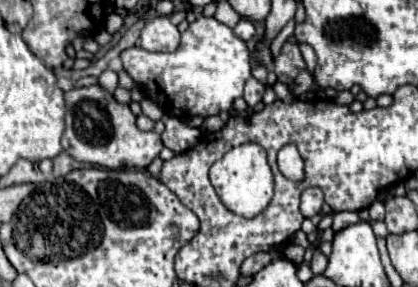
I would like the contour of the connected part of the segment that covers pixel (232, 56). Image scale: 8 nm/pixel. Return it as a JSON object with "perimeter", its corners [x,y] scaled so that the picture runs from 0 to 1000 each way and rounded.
{"perimeter":[[[474,59],[450,108],[435,115],[426,178],[354,185],[335,164],[316,164],[292,185],[292,220],[306,261],[354,317],[397,401],[411,408],[502,408],[550,387],[555,352],[579,338],[584,289],[603,261],[589,150],[512,59]]]}

